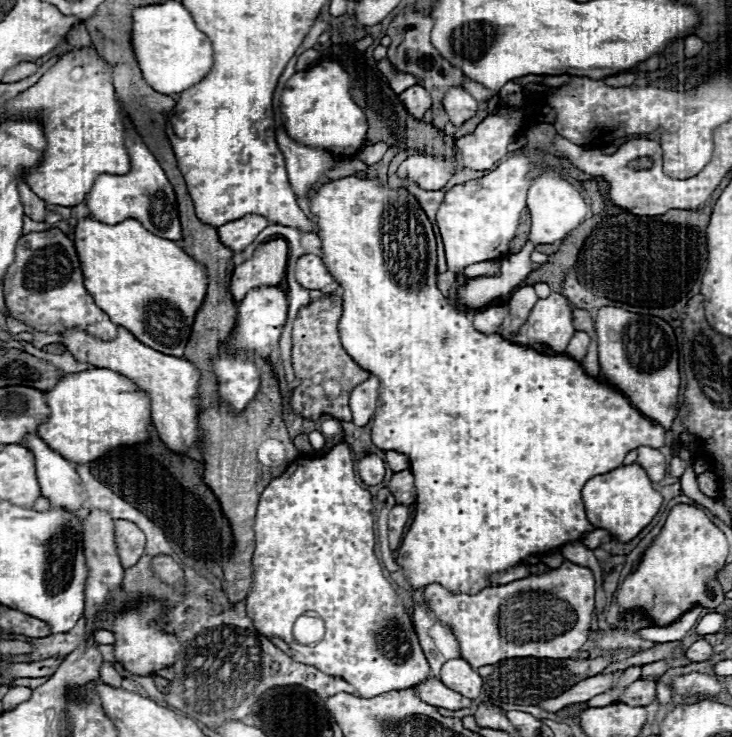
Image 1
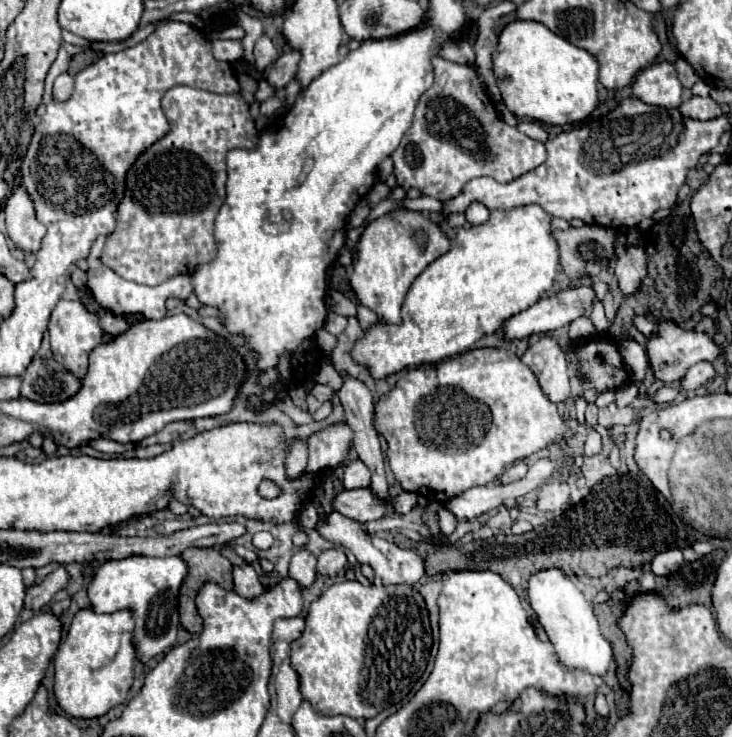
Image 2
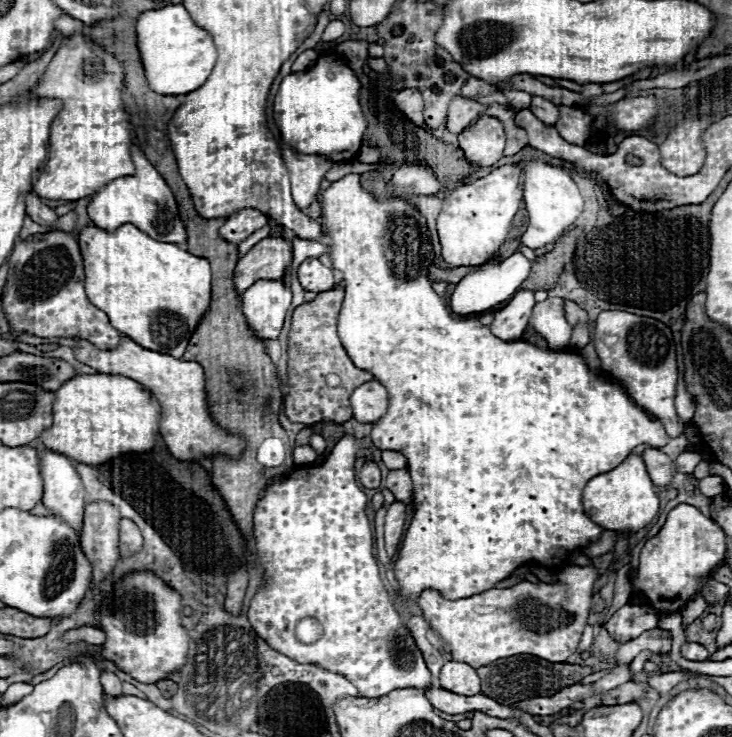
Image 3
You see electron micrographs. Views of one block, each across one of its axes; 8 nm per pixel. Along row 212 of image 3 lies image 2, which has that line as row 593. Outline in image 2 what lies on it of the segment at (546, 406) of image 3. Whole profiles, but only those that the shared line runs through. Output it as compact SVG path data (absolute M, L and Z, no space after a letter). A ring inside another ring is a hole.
M348 580L342 584L334 584L330 586L318 600L314 600L310 604L308 616L306 616L306 628L302 632L302 636L298 640L292 642L292 666L300 676L300 686L302 686L302 696L314 706L314 710L318 710L320 714L326 716L334 716L334 714L346 714L350 718L356 720L368 720L374 718L378 712L382 712L388 706L400 704L416 686L416 682L420 680L420 676L426 670L428 658L430 658L430 648L432 648L432 628L430 628L430 618L428 618L428 610L424 604L424 598L420 592L416 592L412 586L408 584L396 584L396 586L384 586L384 584L360 584L356 580Z

